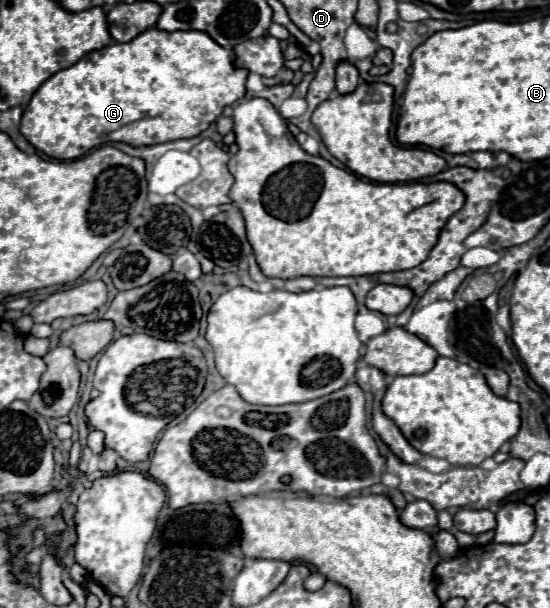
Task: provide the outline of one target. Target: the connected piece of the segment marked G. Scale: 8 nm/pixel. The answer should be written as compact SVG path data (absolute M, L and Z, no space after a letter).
M150 27L128 43L112 43L84 55L78 63L44 81L22 113L20 133L52 159L78 159L110 141L136 147L196 137L208 129L226 105L234 105L246 95L248 71L232 67L234 57L234 51L218 45L204 31L162 31Z

